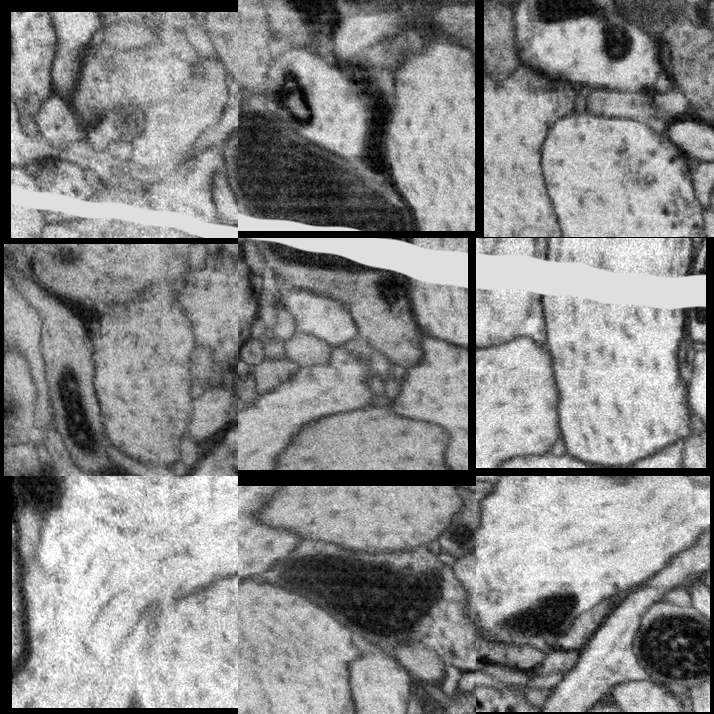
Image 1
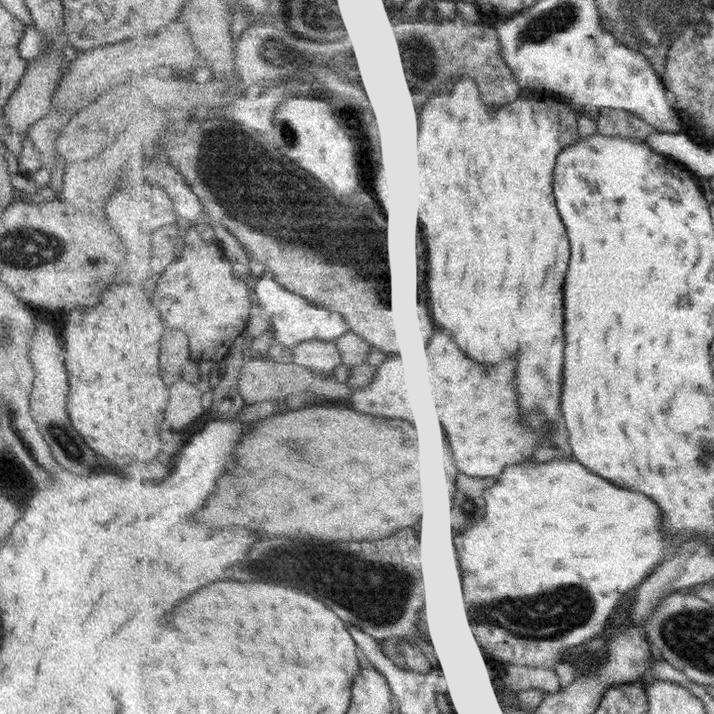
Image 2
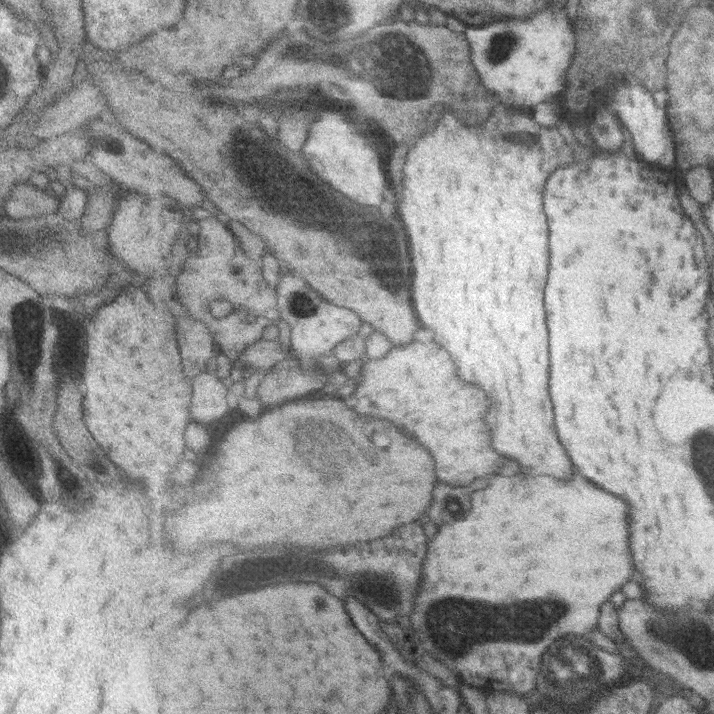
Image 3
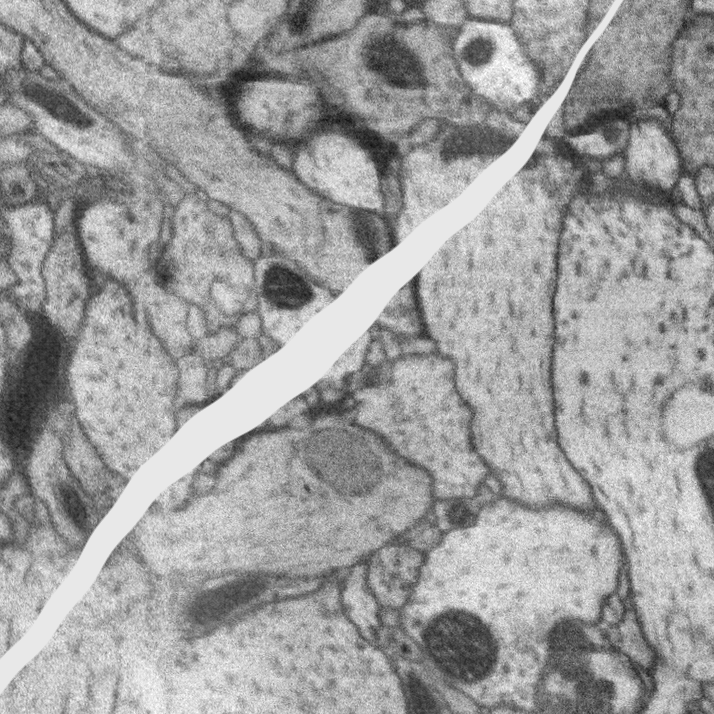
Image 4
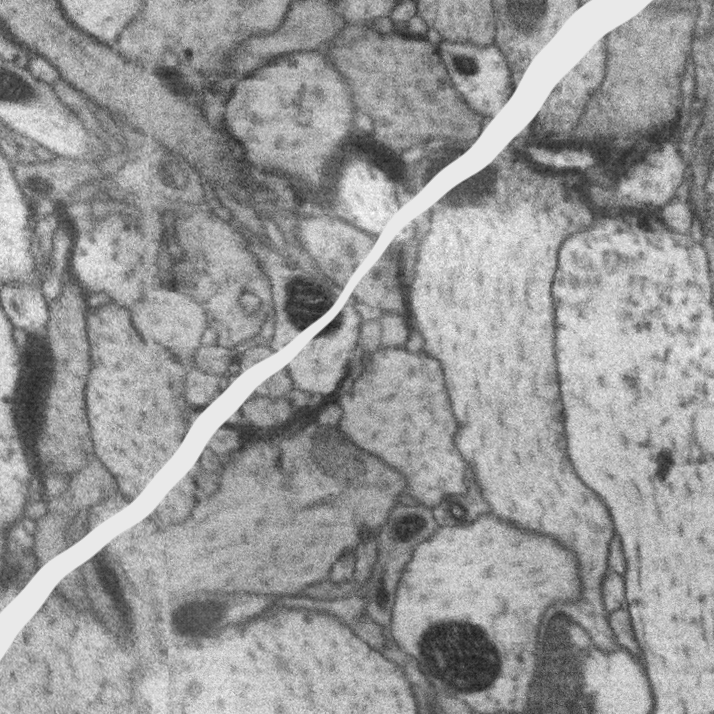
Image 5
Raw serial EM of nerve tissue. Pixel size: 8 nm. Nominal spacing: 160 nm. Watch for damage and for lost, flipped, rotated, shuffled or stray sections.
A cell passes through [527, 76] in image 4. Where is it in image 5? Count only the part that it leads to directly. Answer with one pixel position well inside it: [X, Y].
[483, 75]

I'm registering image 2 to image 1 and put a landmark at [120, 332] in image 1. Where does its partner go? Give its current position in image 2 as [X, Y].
[95, 326]

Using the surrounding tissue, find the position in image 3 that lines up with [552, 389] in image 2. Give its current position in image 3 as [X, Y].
[546, 390]

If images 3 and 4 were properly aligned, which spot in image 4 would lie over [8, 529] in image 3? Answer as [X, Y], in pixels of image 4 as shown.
[0, 520]

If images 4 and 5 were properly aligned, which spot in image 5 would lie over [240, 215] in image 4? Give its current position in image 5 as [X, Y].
[253, 228]

